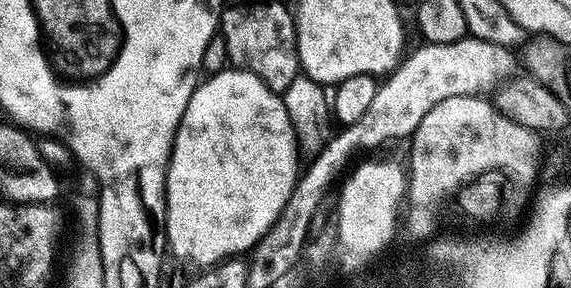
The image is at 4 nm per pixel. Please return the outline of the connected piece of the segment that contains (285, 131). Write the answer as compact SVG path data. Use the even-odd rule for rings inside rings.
M230 66L223 71L207 75L195 88L184 110L182 120L178 124L178 131L174 133L170 161L166 165L166 243L169 255L174 255L176 259L183 260L186 264L195 264L198 270L207 270L230 260L231 257L241 257L246 251L249 253L261 240L263 234L277 222L288 198L294 193L294 185L298 183L300 175L298 152L300 153L299 137L294 133L292 122L288 118L288 110L279 93L264 86L264 82L256 78L256 74L246 72L242 68Z

